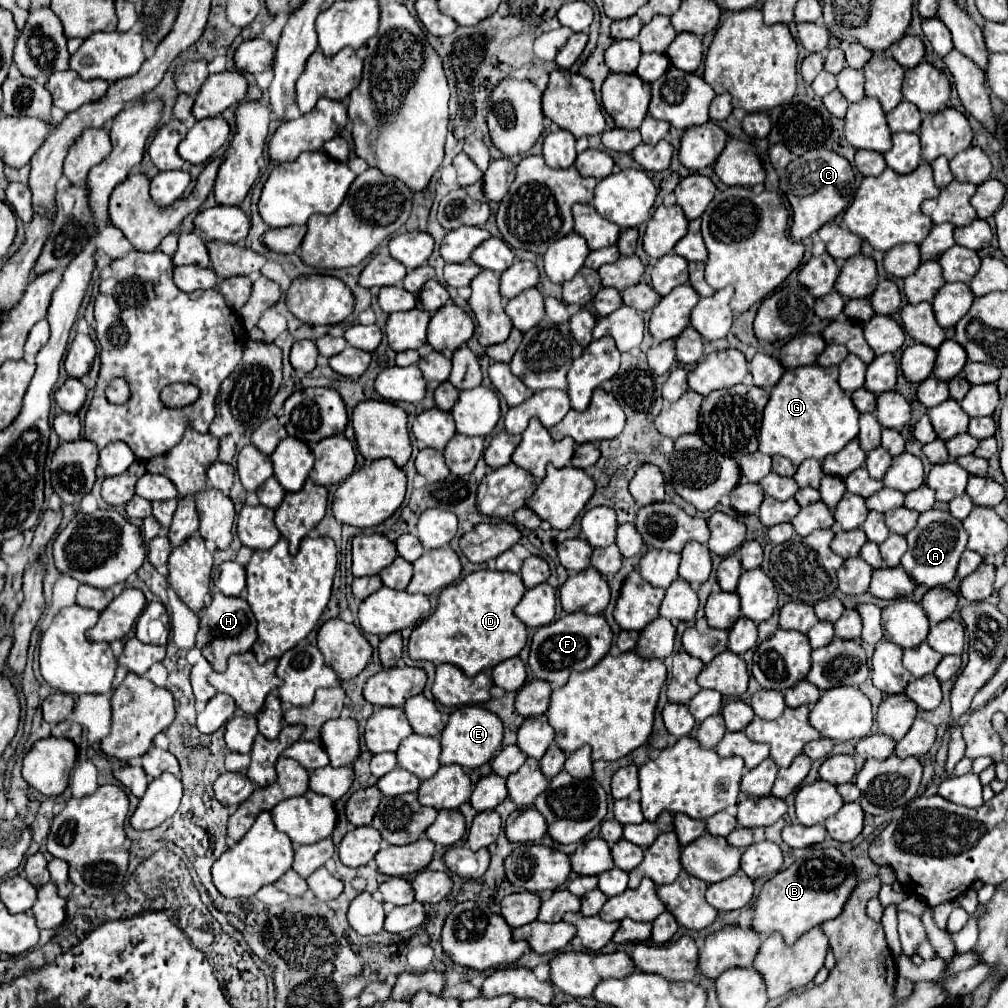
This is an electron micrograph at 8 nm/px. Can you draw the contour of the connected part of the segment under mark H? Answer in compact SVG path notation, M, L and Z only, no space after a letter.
M221 592L213 594L213 602L201 612L201 626L197 632L197 648L217 672L225 672L227 660L233 654L245 654L257 640L257 620L243 598L227 598Z

